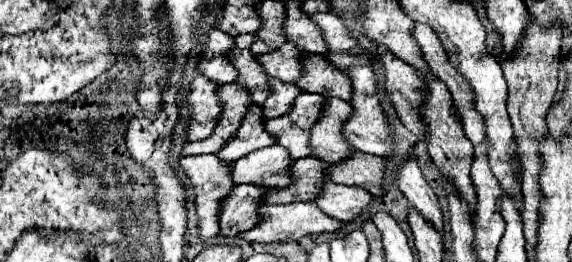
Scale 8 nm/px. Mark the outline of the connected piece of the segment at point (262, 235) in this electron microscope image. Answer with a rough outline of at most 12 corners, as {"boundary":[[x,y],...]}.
{"boundary":[[314,202],[260,206],[250,242],[298,240],[344,224]]}

